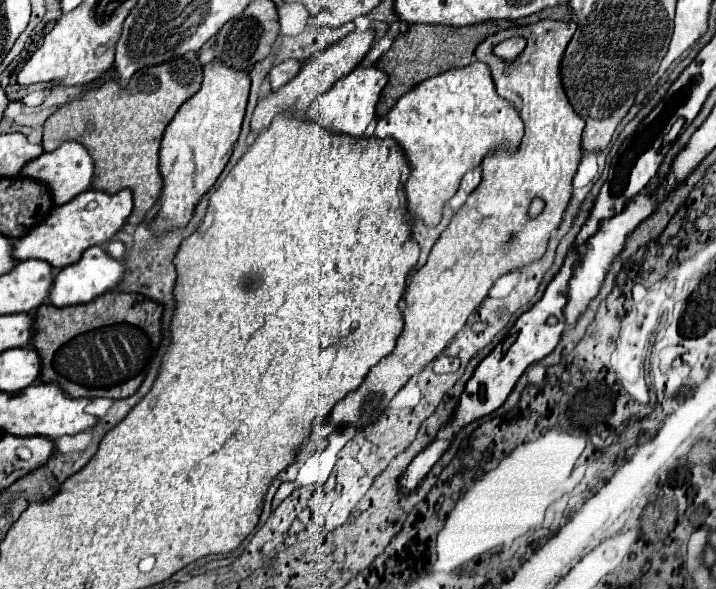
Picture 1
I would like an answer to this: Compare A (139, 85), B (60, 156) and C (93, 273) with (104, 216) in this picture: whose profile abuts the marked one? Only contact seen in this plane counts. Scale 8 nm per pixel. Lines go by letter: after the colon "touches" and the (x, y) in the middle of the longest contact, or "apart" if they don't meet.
A: touches (118, 191)
B: touches (72, 199)
C: touches (81, 255)

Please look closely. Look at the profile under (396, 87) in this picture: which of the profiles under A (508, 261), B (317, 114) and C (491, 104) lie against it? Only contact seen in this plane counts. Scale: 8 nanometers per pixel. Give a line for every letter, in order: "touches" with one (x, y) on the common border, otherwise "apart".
A: touches (487, 37)
B: touches (382, 88)
C: touches (422, 81)

